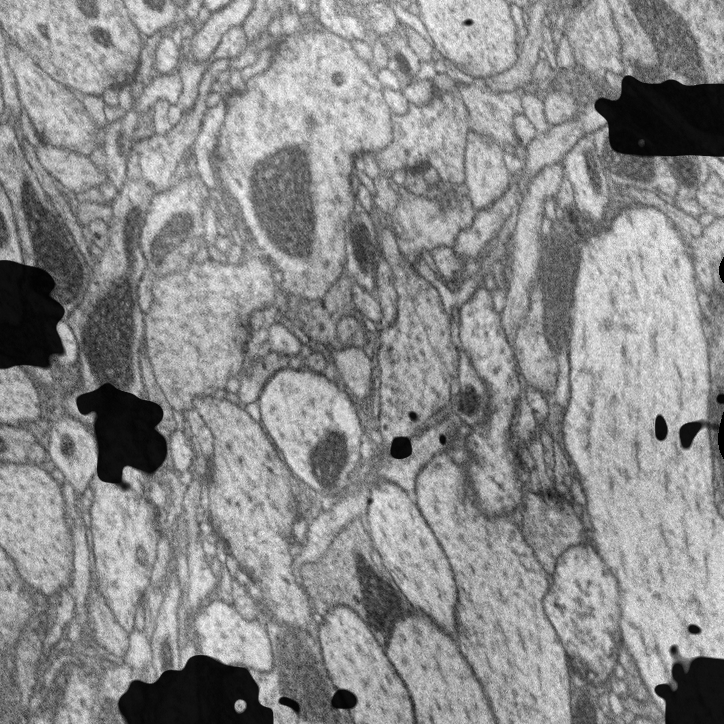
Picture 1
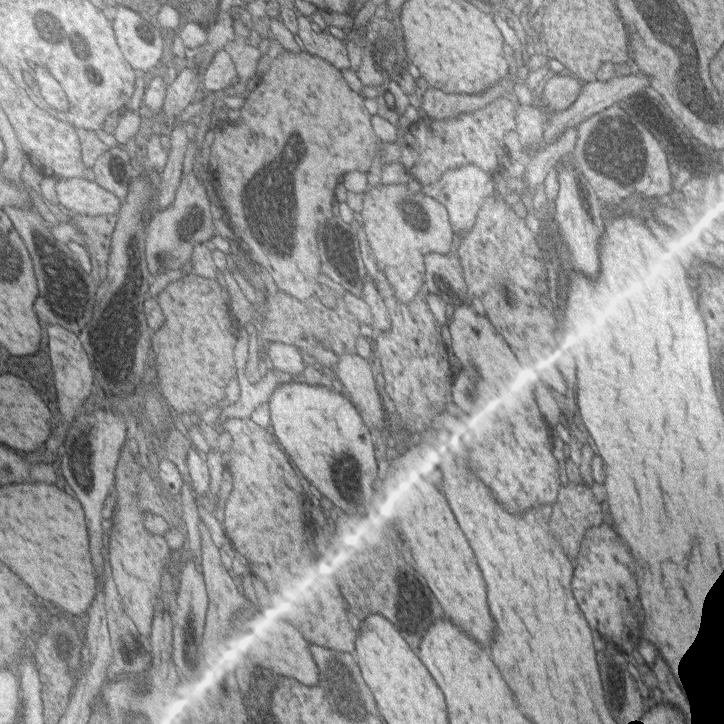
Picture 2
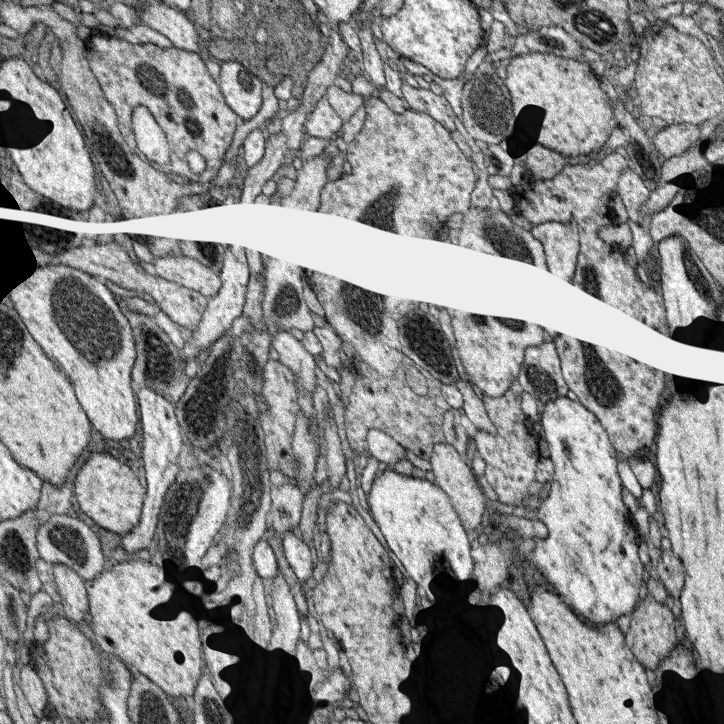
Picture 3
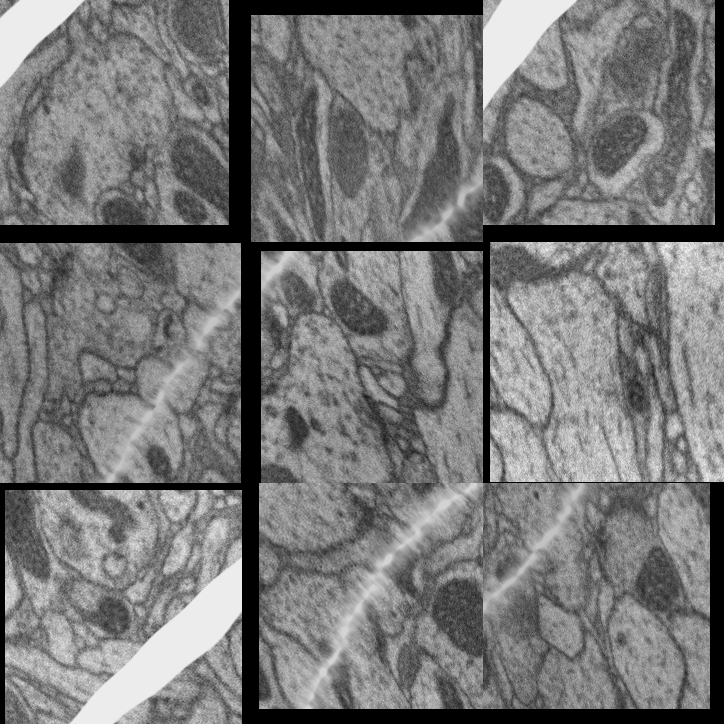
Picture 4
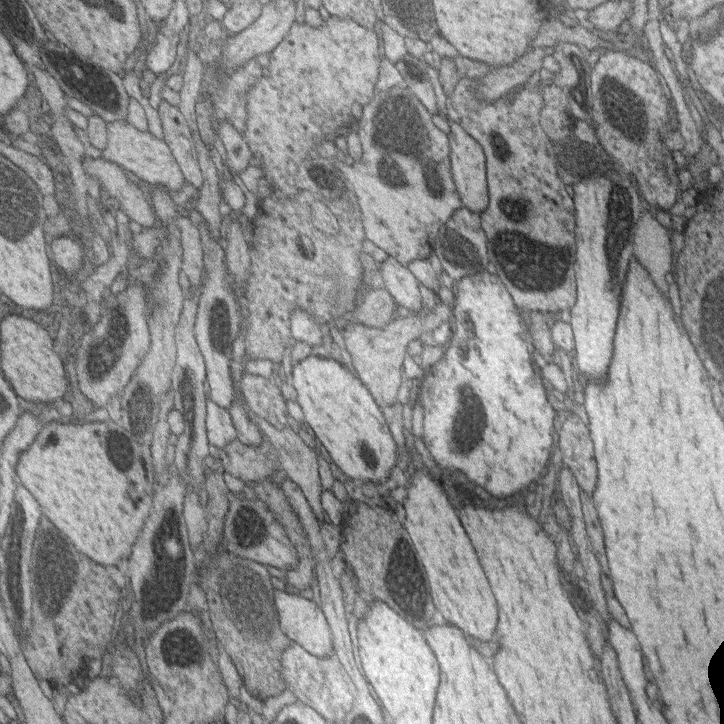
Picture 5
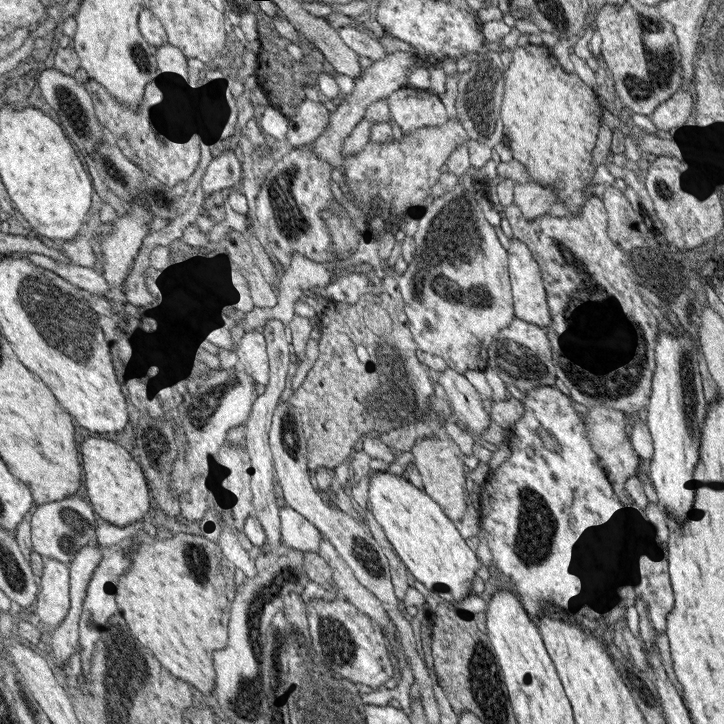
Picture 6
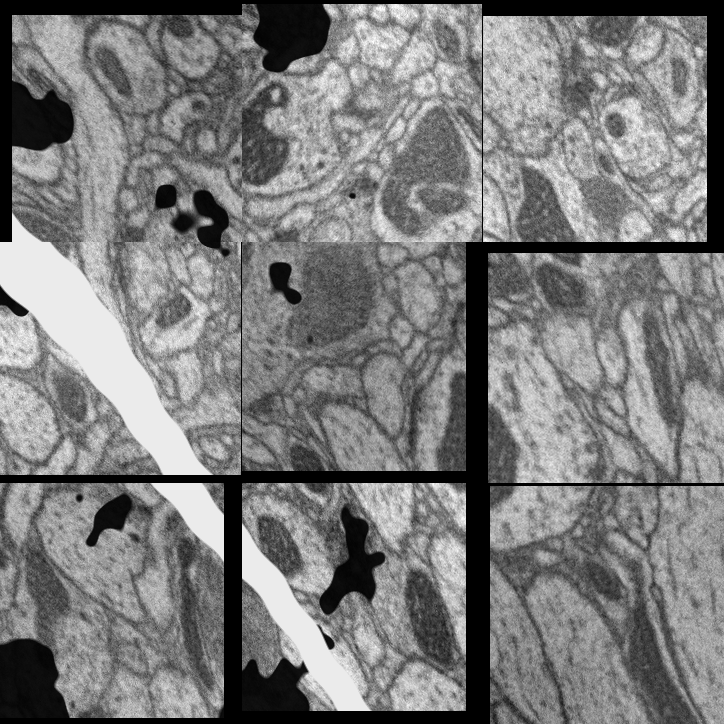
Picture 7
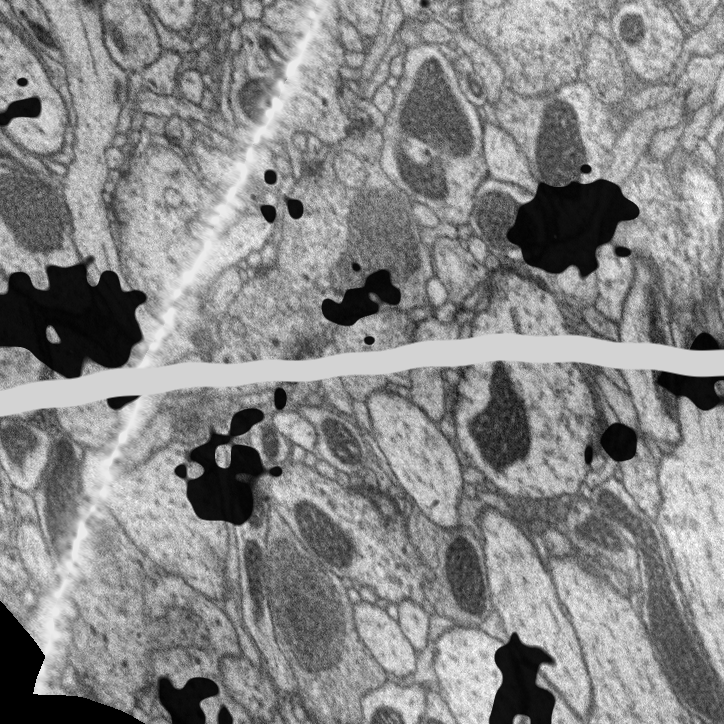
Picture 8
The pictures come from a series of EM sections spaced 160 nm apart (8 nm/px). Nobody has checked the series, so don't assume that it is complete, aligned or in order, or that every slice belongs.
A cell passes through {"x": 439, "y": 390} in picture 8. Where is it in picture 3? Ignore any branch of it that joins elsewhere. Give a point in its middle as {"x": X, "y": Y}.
{"x": 451, "y": 473}

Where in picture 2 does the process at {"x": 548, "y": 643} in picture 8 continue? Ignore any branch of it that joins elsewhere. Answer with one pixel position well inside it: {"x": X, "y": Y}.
{"x": 441, "y": 551}

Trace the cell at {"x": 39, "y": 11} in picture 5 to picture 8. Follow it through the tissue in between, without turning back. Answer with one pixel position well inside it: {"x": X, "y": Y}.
{"x": 131, "y": 35}

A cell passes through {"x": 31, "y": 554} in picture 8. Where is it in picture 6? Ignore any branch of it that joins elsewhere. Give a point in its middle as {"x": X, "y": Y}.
{"x": 54, "y": 601}

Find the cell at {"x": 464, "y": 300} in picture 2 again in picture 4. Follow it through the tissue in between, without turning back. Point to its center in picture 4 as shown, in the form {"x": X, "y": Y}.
{"x": 296, "y": 287}

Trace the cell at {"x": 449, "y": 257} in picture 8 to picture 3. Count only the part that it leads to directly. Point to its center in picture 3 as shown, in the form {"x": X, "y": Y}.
{"x": 472, "y": 407}

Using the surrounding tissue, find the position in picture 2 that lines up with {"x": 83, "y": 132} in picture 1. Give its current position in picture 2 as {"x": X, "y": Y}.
{"x": 92, "y": 170}

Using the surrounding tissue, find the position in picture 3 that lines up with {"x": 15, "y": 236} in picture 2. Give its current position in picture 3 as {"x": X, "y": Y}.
{"x": 119, "y": 310}

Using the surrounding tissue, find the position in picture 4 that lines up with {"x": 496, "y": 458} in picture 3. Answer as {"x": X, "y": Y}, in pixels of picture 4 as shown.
{"x": 227, "y": 349}

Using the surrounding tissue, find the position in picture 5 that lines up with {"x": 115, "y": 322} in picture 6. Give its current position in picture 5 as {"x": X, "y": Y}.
{"x": 49, "y": 203}

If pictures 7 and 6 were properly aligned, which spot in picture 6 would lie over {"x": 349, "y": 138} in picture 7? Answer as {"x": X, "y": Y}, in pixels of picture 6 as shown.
{"x": 367, "y": 210}

